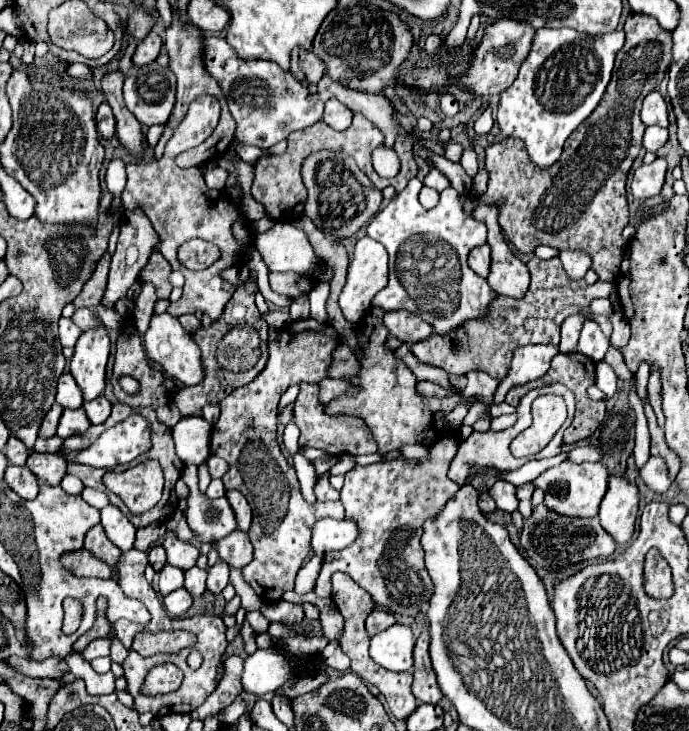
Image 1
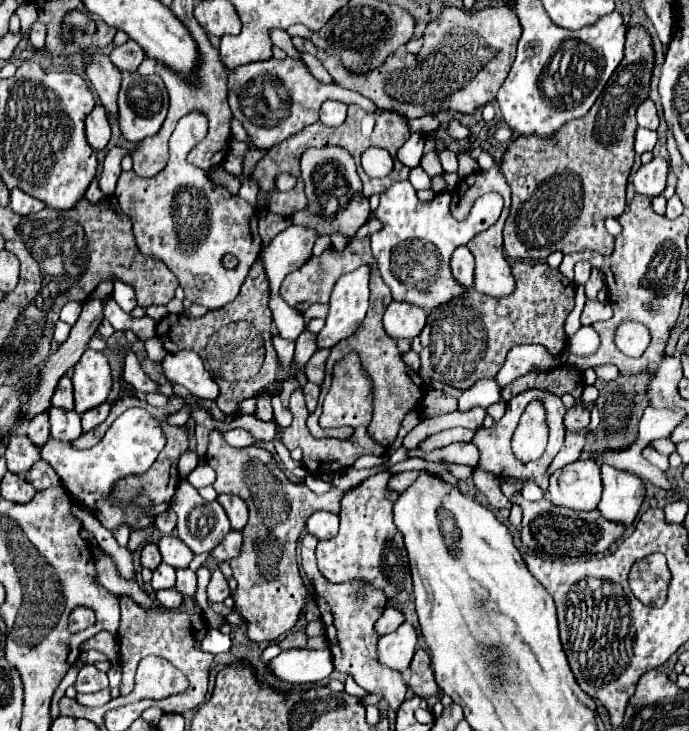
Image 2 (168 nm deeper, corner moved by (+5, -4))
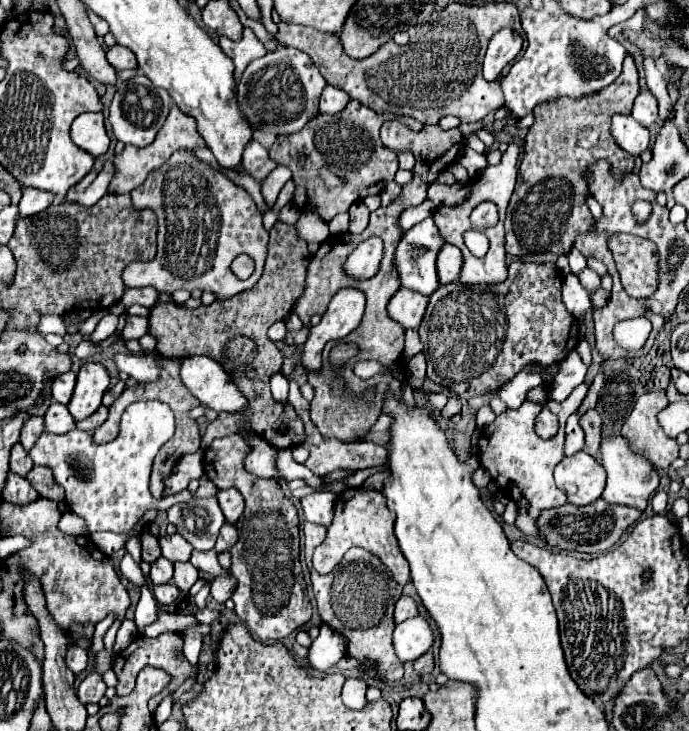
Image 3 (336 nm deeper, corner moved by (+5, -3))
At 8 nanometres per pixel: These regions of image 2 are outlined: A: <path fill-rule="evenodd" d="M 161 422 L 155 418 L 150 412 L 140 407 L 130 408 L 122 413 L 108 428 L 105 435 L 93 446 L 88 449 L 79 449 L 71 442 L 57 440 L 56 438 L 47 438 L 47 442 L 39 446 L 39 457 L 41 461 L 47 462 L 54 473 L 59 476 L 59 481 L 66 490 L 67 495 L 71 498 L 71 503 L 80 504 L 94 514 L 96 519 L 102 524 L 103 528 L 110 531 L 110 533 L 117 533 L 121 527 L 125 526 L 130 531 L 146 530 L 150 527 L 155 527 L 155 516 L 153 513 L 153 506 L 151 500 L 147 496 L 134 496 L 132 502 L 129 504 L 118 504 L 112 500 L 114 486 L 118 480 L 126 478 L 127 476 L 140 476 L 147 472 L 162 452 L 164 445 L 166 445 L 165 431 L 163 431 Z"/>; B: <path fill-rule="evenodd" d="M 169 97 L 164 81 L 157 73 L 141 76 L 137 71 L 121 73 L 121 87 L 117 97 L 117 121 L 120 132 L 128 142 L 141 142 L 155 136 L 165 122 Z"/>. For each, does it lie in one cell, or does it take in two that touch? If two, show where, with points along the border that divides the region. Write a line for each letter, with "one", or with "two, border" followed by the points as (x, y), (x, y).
A: one
B: one

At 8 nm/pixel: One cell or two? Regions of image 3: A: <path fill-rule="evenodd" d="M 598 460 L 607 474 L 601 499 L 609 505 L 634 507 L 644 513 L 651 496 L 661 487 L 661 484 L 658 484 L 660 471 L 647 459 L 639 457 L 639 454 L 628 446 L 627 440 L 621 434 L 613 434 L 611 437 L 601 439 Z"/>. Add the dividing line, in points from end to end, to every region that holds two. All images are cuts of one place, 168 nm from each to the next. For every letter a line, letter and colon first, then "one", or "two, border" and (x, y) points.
A: one

